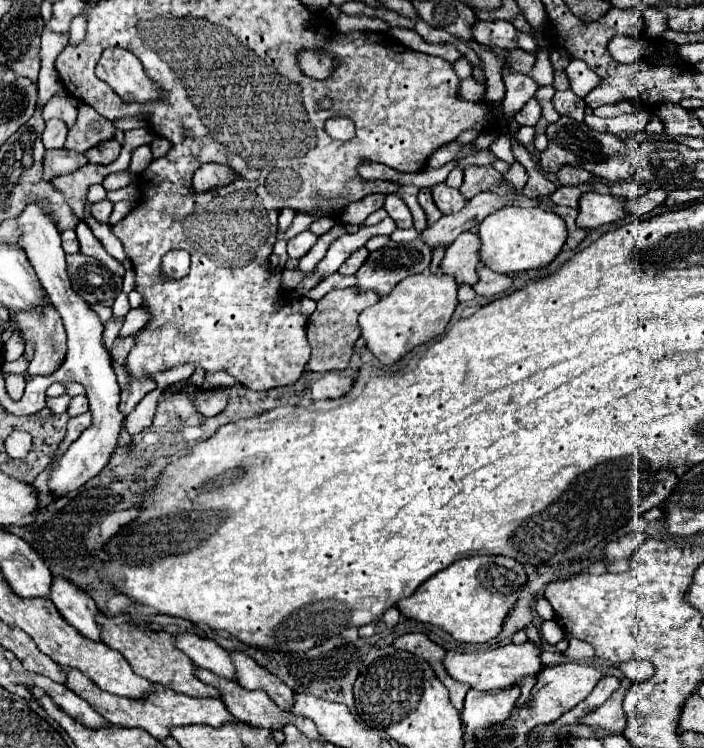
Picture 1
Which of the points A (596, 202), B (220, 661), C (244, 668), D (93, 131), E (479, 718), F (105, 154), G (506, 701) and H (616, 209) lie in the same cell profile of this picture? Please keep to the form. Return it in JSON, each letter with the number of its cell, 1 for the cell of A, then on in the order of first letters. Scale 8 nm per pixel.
{"A":1,"B":2,"C":3,"D":4,"E":5,"F":6,"G":5,"H":1}

